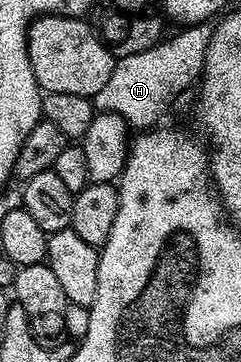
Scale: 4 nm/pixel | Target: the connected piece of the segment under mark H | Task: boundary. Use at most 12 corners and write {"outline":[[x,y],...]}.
{"outline":[[210,28],[117,59],[92,96],[152,129],[200,80]]}

